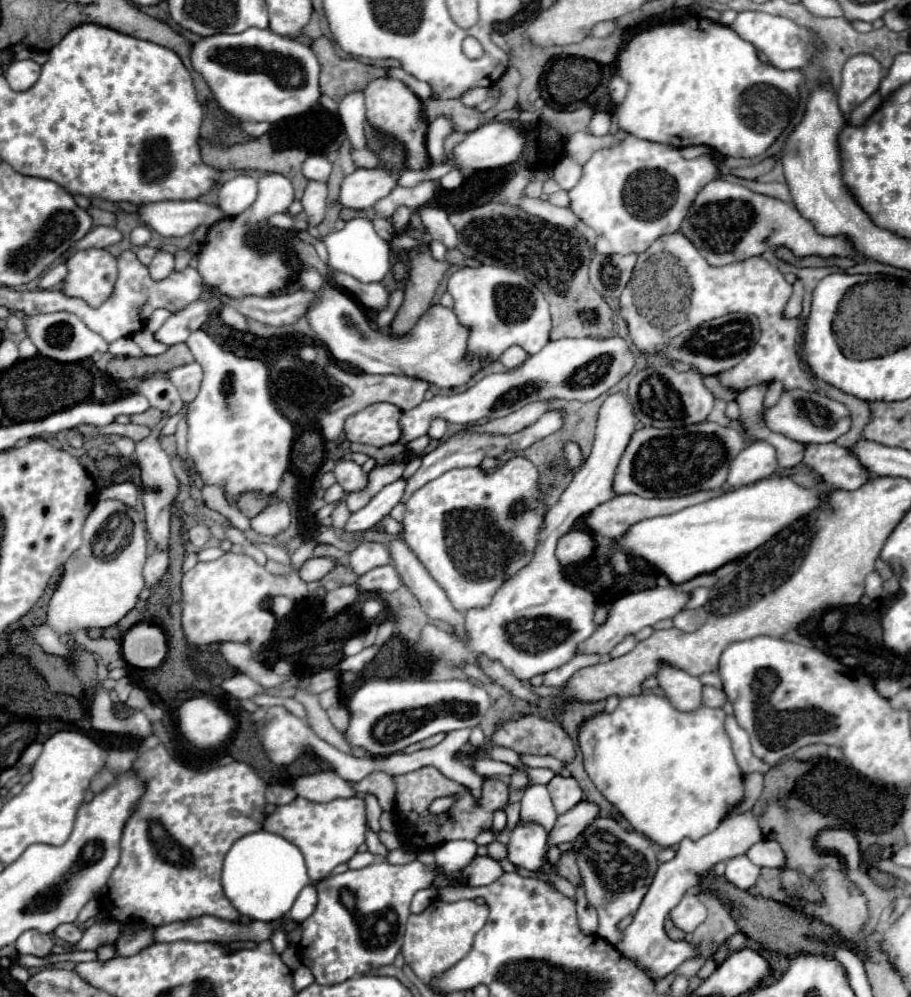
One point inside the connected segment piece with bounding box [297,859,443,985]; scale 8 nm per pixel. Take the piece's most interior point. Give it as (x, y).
(358, 925)

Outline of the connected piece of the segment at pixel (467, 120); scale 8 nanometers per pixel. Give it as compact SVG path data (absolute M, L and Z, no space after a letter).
M459 99L449 101L423 101L423 115L427 121L433 121L437 115L449 115L455 121L457 131L473 131L481 125L483 113L465 107Z

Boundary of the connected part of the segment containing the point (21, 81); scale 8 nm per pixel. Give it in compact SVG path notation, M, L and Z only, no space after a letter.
M31 59L13 61L5 71L5 79L13 91L27 91L35 85L35 81L39 79L39 73L41 73L41 65L37 65Z

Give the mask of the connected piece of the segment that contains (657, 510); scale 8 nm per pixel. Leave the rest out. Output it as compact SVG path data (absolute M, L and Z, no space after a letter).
M709 489L709 493L691 493L685 497L671 497L671 499L645 499L645 497L637 497L637 495L617 495L611 501L599 505L597 509L593 509L587 517L585 517L585 525L589 531L593 531L597 537L607 537L607 539L617 539L621 535L625 535L625 529L629 529L629 525L635 525L637 521L649 519L649 517L659 517L659 515L669 515L669 513L677 513L689 505L697 505L701 501L707 501L709 497L717 497L725 493L725 489Z

